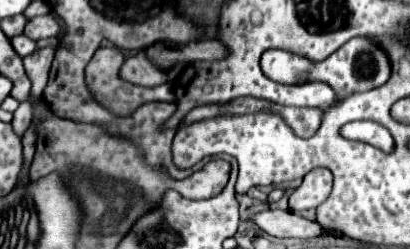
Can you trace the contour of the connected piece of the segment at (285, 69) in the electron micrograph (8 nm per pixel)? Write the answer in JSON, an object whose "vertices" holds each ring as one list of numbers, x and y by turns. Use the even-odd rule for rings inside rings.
{"vertices":[[355,37,341,45,333,55,323,61,311,61,307,57,283,51,283,49,269,49,261,57,261,69,267,77,279,83,307,83,307,81,324,81,335,91,337,97,343,99,353,91,367,91,373,87,383,85,391,77,391,59,387,57,385,49,377,45,371,37]]}

